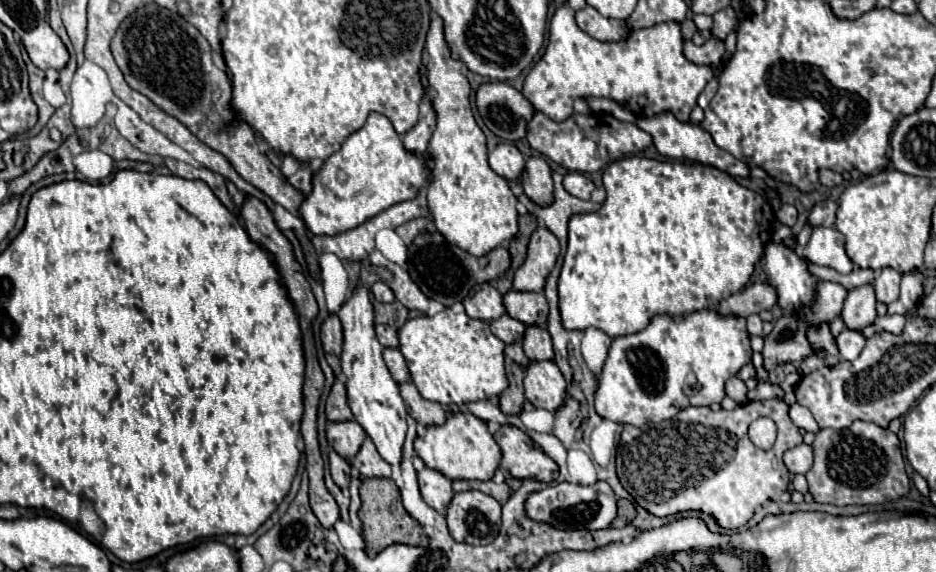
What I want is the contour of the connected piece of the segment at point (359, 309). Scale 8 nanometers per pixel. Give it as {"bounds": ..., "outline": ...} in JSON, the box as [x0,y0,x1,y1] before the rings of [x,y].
{"bounds":[337,283,407,465],"outline":[[[357,283],[351,297],[341,305],[337,317],[343,323],[345,343],[341,365],[347,377],[347,395],[349,407],[357,419],[357,423],[365,429],[365,433],[373,439],[377,451],[385,461],[391,465],[401,463],[401,445],[405,441],[405,419],[407,409],[399,395],[399,385],[389,375],[389,369],[383,361],[383,345],[375,337],[375,317],[373,317],[373,303],[369,297],[369,287]]]}

